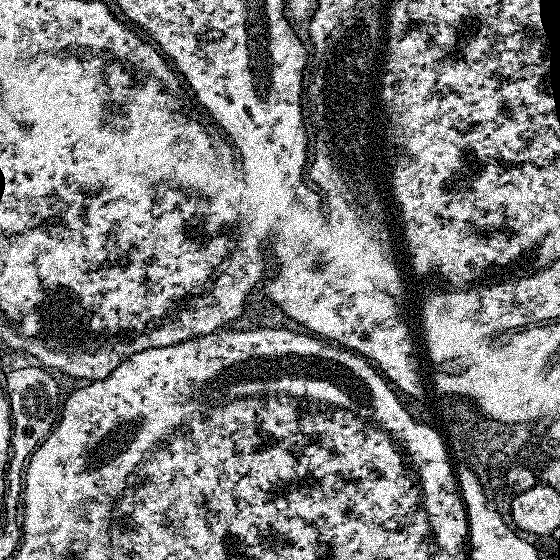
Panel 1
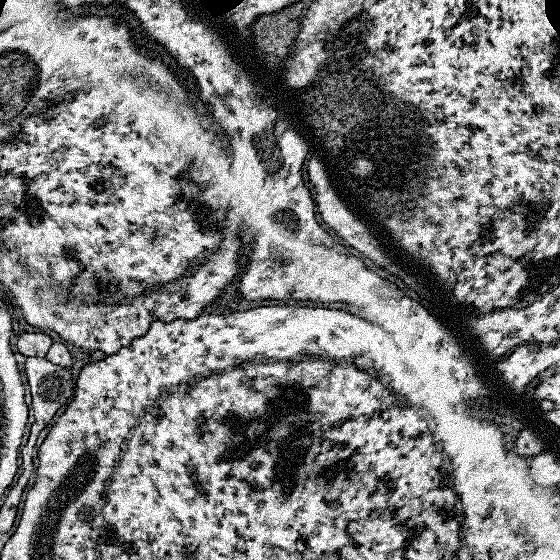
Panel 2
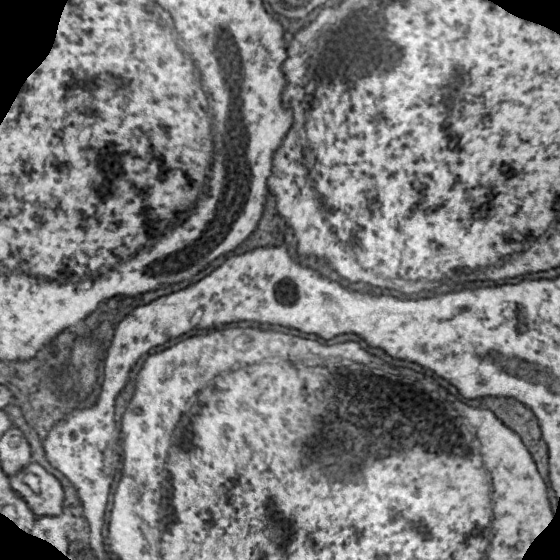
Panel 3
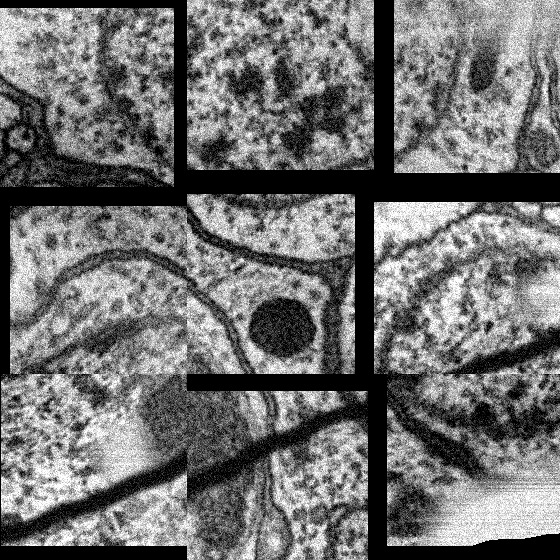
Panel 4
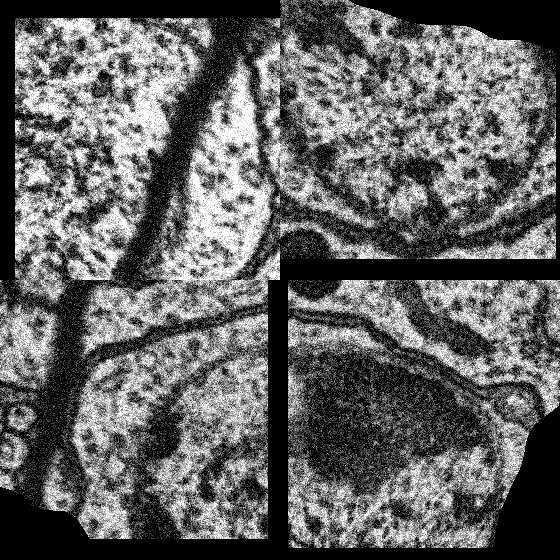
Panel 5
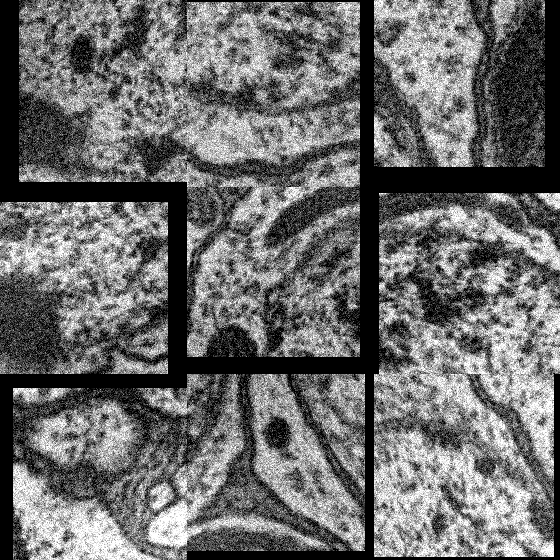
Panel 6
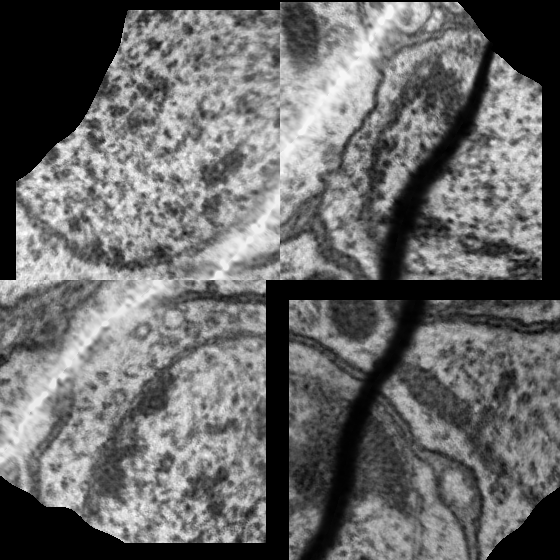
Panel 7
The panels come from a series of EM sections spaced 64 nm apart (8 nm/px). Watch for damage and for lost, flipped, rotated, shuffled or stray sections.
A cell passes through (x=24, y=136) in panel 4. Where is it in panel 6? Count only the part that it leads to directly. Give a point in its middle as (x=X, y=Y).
(x=160, y=496)

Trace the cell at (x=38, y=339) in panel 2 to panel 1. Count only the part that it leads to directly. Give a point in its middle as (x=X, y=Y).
(x=9, y=362)

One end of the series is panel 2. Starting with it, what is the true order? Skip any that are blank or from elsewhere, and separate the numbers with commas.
2, 4, 5, 7, 1, 3, 6

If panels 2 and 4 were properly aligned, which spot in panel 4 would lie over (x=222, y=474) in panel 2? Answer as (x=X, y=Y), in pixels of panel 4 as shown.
(x=340, y=74)

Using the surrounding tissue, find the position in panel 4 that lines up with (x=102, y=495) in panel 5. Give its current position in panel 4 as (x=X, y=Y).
(x=39, y=335)

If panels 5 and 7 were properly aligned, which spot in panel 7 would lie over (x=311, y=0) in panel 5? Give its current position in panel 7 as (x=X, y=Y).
(x=439, y=64)

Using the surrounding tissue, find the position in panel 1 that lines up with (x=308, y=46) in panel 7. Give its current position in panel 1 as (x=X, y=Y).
(x=108, y=443)

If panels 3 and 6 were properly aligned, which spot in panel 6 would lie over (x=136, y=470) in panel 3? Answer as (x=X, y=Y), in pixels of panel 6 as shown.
(x=334, y=132)

